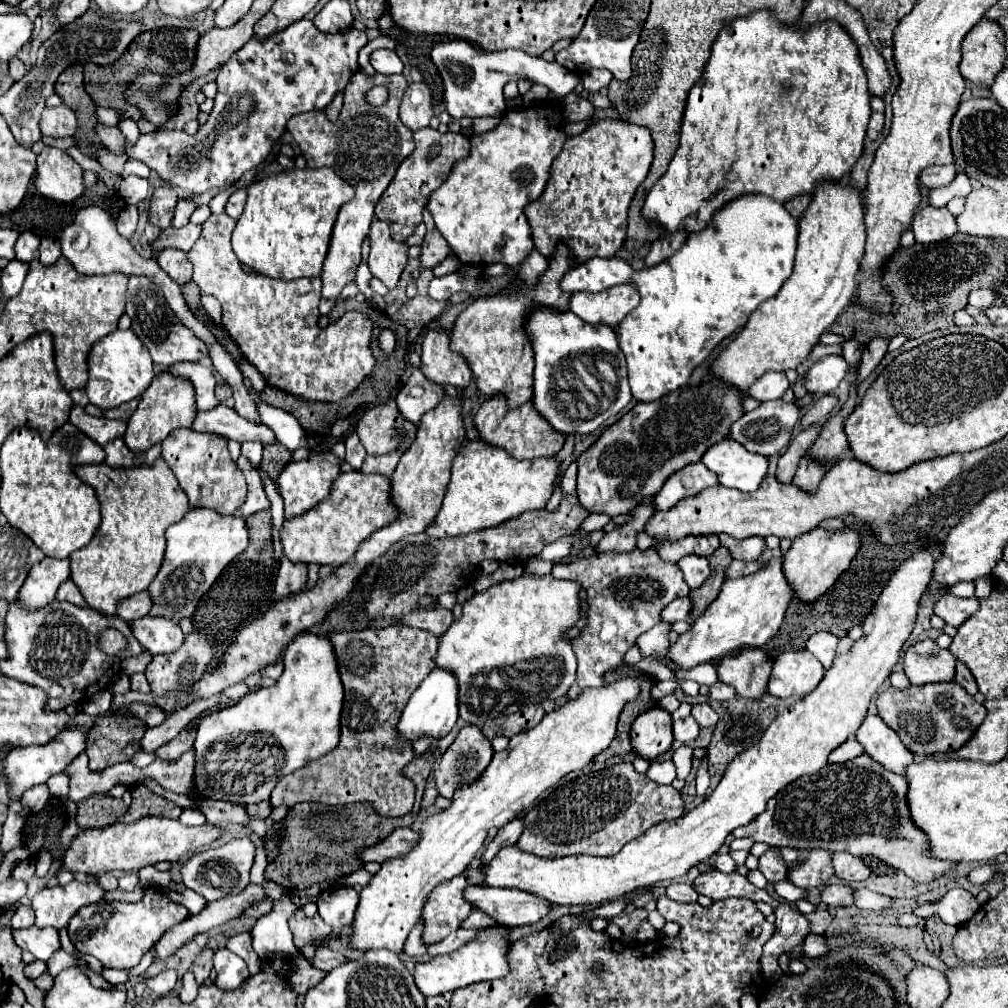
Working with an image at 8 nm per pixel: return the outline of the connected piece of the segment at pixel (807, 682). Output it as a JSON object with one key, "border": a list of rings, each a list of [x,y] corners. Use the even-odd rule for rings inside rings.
{"border":[[[786,651],[772,669],[768,693],[780,699],[796,699],[808,695],[824,677],[822,663],[810,651]]]}

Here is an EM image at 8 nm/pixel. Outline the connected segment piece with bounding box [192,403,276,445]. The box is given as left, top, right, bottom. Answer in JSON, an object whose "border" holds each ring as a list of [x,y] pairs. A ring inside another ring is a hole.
{"border":[[[218,403],[210,411],[198,411],[192,429],[216,433],[226,439],[236,439],[240,443],[244,441],[258,441],[268,445],[276,443],[276,437],[270,427],[266,427],[264,423],[248,423],[248,419],[242,419],[234,409],[226,407],[224,403]]]}

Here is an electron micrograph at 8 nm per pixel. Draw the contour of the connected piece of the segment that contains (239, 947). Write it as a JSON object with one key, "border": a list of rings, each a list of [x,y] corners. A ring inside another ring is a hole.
{"border":[[[244,931],[244,933],[238,933],[234,935],[228,943],[226,943],[226,949],[240,955],[246,963],[248,963],[248,969],[250,969],[250,975],[254,975],[256,971],[260,971],[260,957],[258,953],[252,949],[252,933],[250,931]]]}

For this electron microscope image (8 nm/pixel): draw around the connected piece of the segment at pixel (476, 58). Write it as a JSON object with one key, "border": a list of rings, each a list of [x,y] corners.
{"border":[[[452,39],[440,41],[430,49],[430,59],[438,67],[444,81],[444,103],[446,111],[454,119],[462,117],[502,117],[506,111],[506,99],[502,87],[508,81],[528,79],[532,83],[546,85],[554,95],[566,97],[576,87],[576,75],[562,67],[556,61],[544,61],[542,57],[532,57],[520,49],[502,49],[502,51],[484,51],[470,41]]]}

